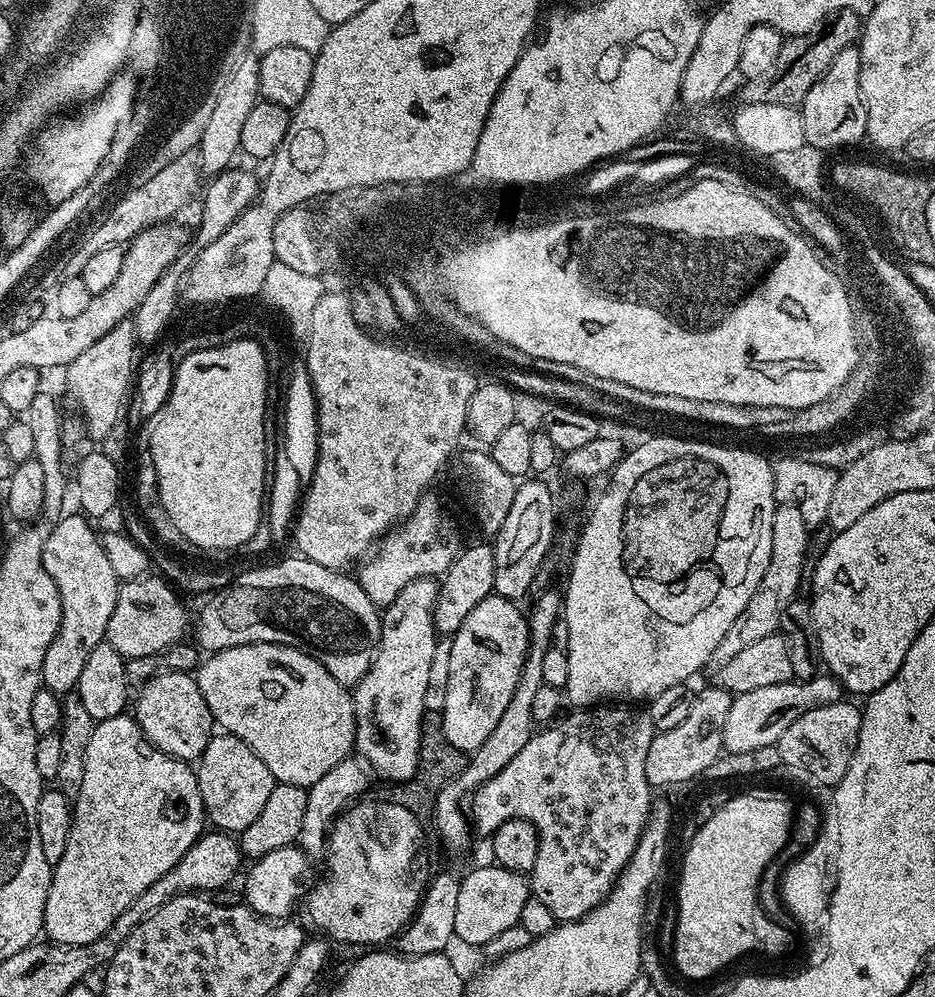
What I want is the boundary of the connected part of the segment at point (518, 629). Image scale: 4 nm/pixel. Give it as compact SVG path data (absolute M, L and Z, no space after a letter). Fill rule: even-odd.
M495 594L486 597L474 610L470 610L466 622L451 637L452 649L448 652L448 685L444 688L444 733L450 738L450 746L458 746L465 754L476 751L486 738L490 738L490 730L498 726L498 718L502 718L502 710L510 703L510 694L514 694L514 686L518 686L518 674L522 670L524 655L528 649L528 617L521 605L514 600L507 600Z

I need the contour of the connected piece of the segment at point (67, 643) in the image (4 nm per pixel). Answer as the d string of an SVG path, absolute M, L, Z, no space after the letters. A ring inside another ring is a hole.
M61 515L51 525L42 554L46 574L50 574L50 578L54 578L54 586L58 586L62 618L58 634L46 650L40 679L43 687L57 694L68 694L75 689L78 677L86 667L86 658L90 658L94 646L105 643L110 614L114 614L114 602L120 592L120 584L110 566L101 537L96 536L95 530L88 525L91 524L89 517L75 515Z

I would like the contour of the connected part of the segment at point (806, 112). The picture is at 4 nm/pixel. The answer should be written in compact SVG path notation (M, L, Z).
M853 46L842 50L834 62L830 62L830 70L810 86L810 94L798 106L802 118L804 143L812 148L828 150L828 148L848 148L851 144L863 141L867 137L866 106L860 93L860 50Z

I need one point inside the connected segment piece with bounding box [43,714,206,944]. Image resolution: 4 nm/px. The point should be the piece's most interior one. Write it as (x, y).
(139, 810)

